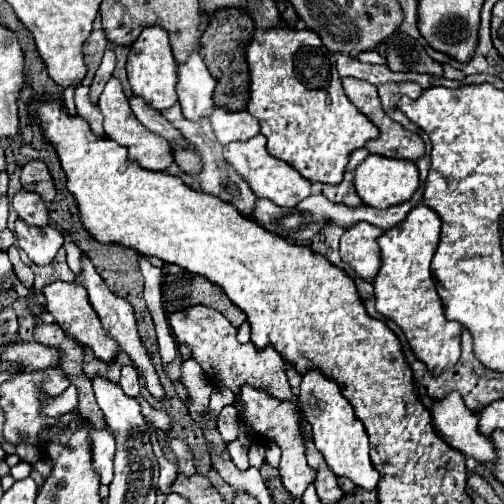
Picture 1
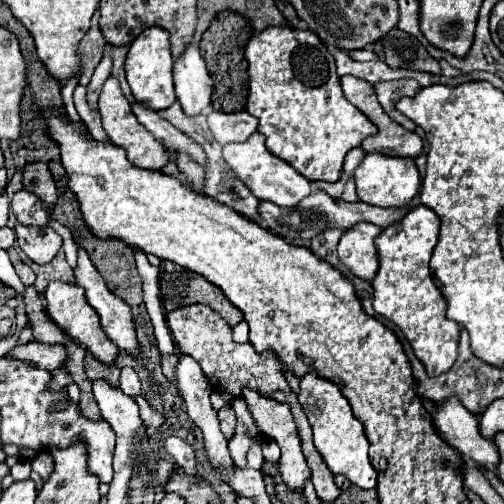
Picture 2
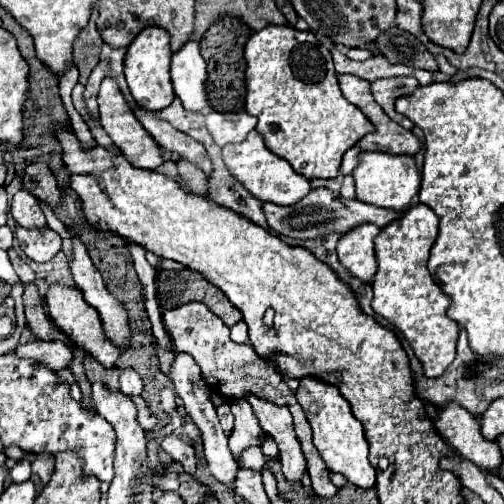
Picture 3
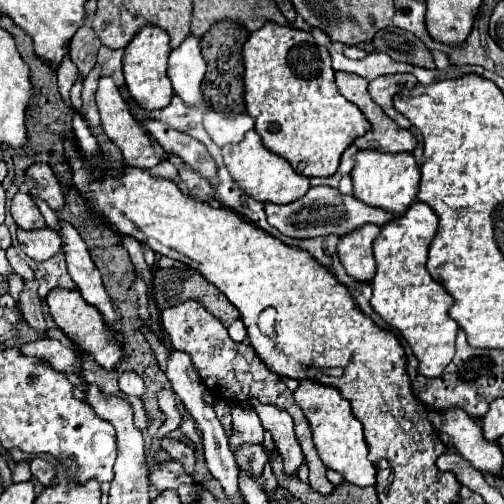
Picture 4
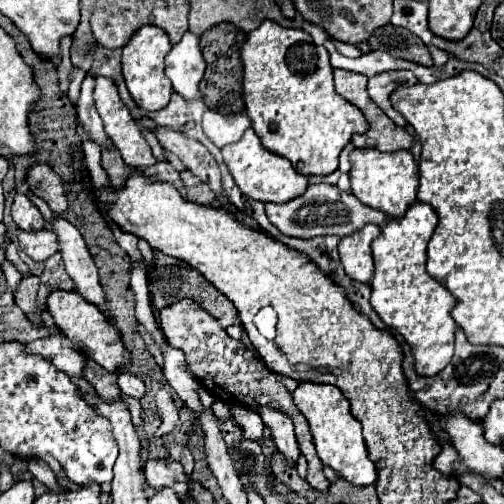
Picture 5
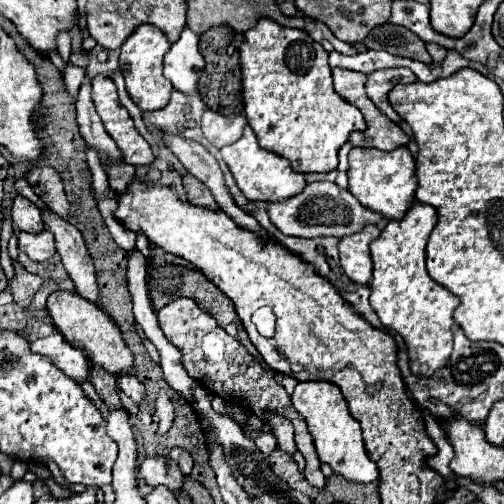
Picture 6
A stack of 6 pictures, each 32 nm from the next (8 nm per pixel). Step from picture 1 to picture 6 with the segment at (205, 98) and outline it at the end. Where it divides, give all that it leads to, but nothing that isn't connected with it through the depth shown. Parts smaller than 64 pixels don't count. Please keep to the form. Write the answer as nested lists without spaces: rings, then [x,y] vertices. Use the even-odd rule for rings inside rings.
[[[186,26],[180,40],[174,42],[164,56],[164,76],[176,90],[190,94],[196,90],[198,70],[204,68],[204,58],[198,50],[198,36]]]

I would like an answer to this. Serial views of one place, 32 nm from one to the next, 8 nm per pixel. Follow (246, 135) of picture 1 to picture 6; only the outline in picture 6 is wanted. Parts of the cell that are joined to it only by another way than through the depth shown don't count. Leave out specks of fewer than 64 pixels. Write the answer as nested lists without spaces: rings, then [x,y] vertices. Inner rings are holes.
[[[206,110],[202,116],[202,132],[206,140],[216,148],[236,142],[242,136],[244,126],[246,126],[244,116],[222,116],[212,110]]]

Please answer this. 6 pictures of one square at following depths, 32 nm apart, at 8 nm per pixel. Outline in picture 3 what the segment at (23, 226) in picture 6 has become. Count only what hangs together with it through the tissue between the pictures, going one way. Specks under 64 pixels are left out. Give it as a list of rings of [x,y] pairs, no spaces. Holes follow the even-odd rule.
[[[20,190],[20,192],[14,194],[12,204],[10,204],[10,212],[12,212],[14,220],[18,222],[18,226],[24,226],[24,228],[42,228],[42,226],[46,226],[46,218],[40,210],[38,200],[26,190]]]

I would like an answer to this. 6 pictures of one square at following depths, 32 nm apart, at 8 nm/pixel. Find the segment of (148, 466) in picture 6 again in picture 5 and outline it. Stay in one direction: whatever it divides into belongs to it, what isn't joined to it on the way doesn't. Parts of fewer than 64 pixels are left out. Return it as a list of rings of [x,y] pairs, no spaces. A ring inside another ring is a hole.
[[[170,458],[160,460],[146,460],[144,464],[144,478],[152,488],[174,488],[180,498],[188,496],[188,476],[184,474],[182,466]]]

